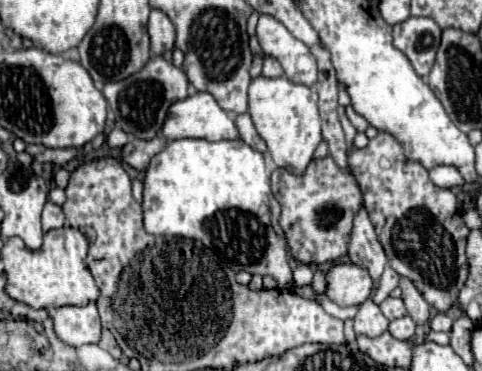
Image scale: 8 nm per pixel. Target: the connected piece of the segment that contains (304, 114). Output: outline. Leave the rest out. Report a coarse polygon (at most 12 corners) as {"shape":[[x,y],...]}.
{"shape":[[252,79],[248,113],[272,161],[302,175],[322,141],[316,91]]}

